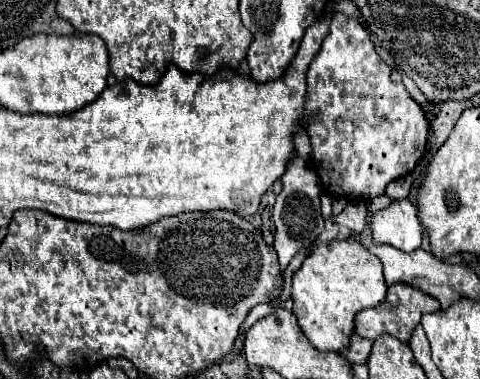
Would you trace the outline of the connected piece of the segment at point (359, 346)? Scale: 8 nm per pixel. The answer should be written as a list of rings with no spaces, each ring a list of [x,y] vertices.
[[[351,335],[351,347],[345,353],[345,357],[351,363],[367,363],[371,347],[373,347],[373,341],[367,341],[367,339],[359,337],[359,335]]]

